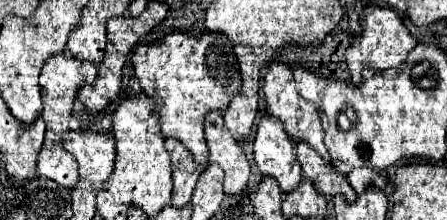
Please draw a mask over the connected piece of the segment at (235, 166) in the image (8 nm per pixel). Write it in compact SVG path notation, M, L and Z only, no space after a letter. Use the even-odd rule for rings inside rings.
M221 111L207 113L205 139L211 153L211 163L217 163L225 171L225 193L239 195L249 179L249 163L241 145L225 129Z

